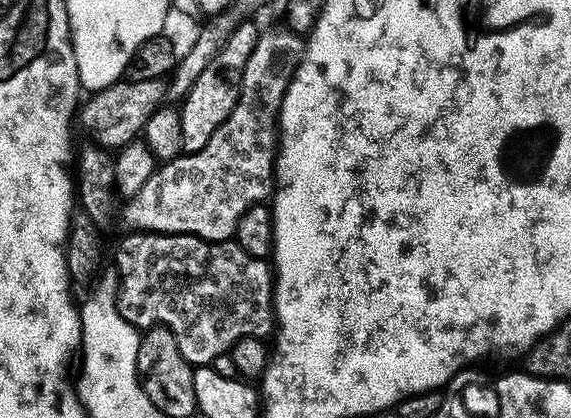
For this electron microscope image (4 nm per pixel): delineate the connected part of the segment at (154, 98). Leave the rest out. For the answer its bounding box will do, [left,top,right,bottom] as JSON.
[80,78,166,148]

